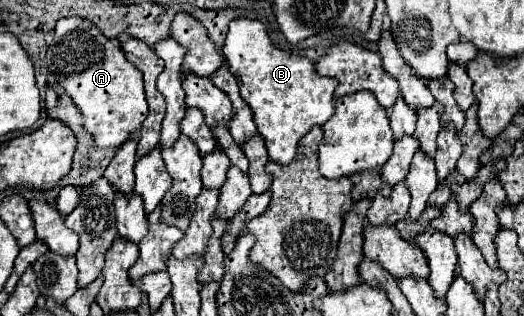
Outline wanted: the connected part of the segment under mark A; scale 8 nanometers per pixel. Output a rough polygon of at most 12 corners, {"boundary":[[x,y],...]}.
{"boundary":[[91,21],[55,25],[47,67],[97,147],[147,117],[143,73]]}

